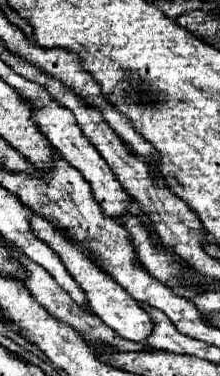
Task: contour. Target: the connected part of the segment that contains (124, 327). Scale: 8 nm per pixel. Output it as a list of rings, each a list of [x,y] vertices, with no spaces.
[[[34,215],[34,217],[32,217],[32,229],[34,229],[34,233],[36,233],[40,239],[44,239],[44,243],[48,243],[48,245],[60,255],[60,259],[64,261],[64,265],[66,265],[66,269],[70,271],[70,275],[72,275],[72,277],[78,281],[78,285],[86,291],[86,297],[88,297],[88,301],[90,301],[90,309],[92,309],[108,327],[112,327],[118,335],[122,335],[124,339],[144,343],[146,337],[152,333],[152,327],[154,327],[152,317],[148,315],[148,311],[142,309],[142,305],[136,303],[136,299],[132,299],[110,275],[106,275],[104,271],[100,271],[100,267],[98,267],[88,255],[84,255],[84,251],[80,251],[72,241],[68,241],[60,231],[52,229],[50,223],[44,221],[40,215]]]

